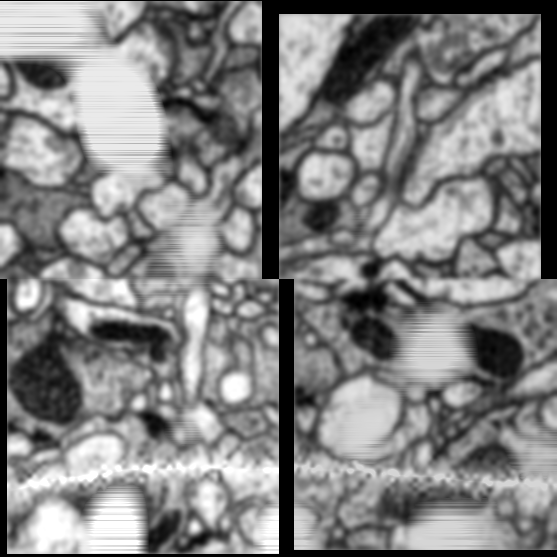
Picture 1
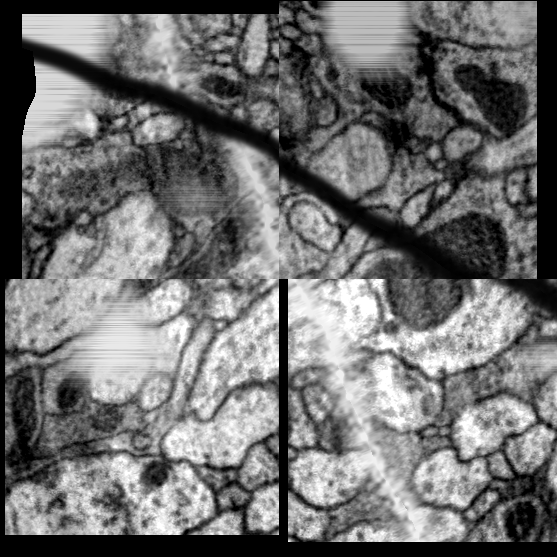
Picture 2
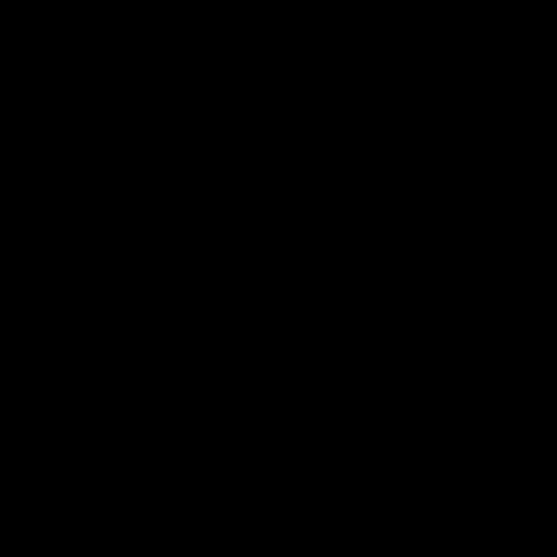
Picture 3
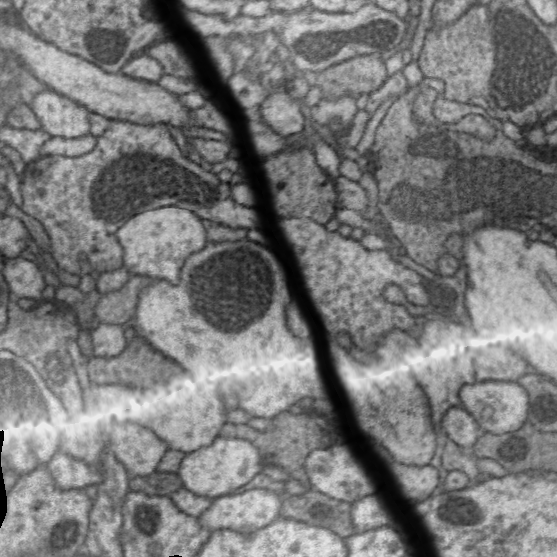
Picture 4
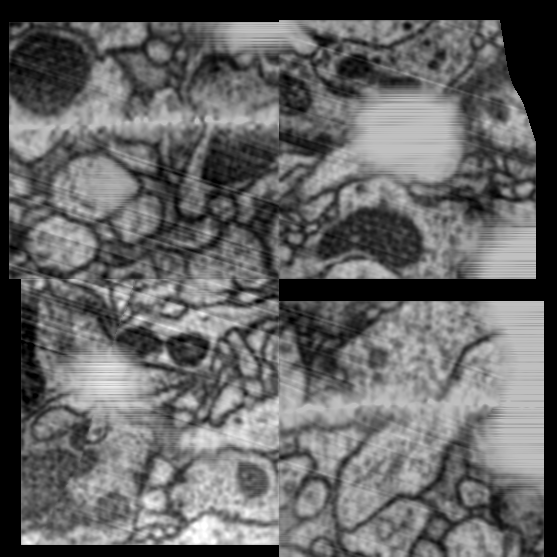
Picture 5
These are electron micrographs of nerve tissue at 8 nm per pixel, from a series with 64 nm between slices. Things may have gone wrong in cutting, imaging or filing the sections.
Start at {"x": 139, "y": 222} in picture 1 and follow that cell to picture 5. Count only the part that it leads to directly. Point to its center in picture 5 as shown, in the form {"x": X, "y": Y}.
{"x": 104, "y": 233}

